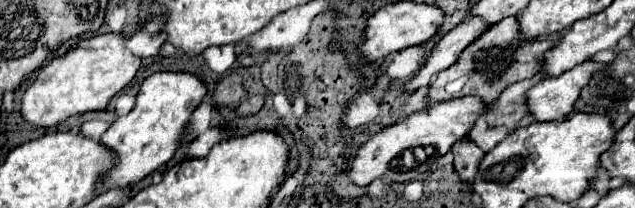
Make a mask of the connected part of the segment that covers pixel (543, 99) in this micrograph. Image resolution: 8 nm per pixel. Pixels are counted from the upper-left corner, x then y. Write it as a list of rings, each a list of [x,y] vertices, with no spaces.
[[[585,61],[561,77],[543,79],[527,91],[527,109],[535,121],[557,121],[573,111],[581,89],[591,81],[591,75],[601,71],[605,65]]]

